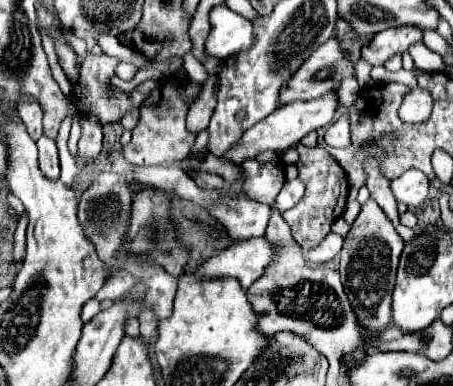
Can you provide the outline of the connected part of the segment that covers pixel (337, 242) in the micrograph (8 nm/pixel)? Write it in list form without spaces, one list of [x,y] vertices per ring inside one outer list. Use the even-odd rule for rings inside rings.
[[[330,232],[317,247],[310,249],[304,255],[306,262],[321,263],[332,260],[343,247],[344,239],[333,232]]]

